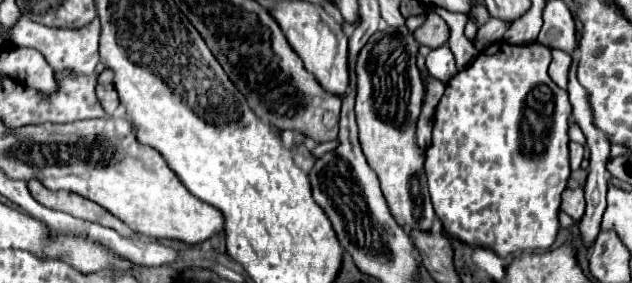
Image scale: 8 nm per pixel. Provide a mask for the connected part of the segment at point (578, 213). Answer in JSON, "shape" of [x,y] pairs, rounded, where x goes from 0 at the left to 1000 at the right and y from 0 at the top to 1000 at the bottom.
{"shape":[[[896,664],[889,686],[889,749],[896,749],[908,784],[918,784],[918,770],[924,763],[924,735],[924,671]]]}

